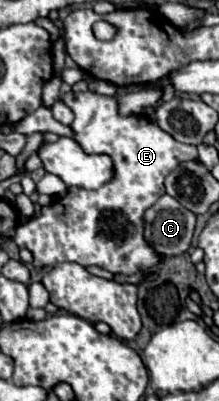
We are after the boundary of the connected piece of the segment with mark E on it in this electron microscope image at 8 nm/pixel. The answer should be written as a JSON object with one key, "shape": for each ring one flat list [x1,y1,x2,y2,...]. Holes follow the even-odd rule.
{"shape":[[92,91,86,93,66,93,62,101,74,111,72,121,72,139,88,153,88,155,110,155,114,175,108,183,104,183,100,189,88,191,80,187,68,187,66,195,60,199,54,199,50,205,40,209,38,217,30,217,16,229,16,245,20,249,28,249,34,255,32,265,34,267,54,267,60,263,78,263,82,267,102,267,110,273,122,273,122,275,134,275,148,271,162,263,162,255,144,239,144,213,166,193,164,179,168,173,172,173,180,163,192,161,198,157,198,149,186,143,176,141,170,133,160,129,150,117,146,115,130,115,120,117,118,115,118,101,114,97,104,97],[122,231,124,237,112,237,112,233]]}

